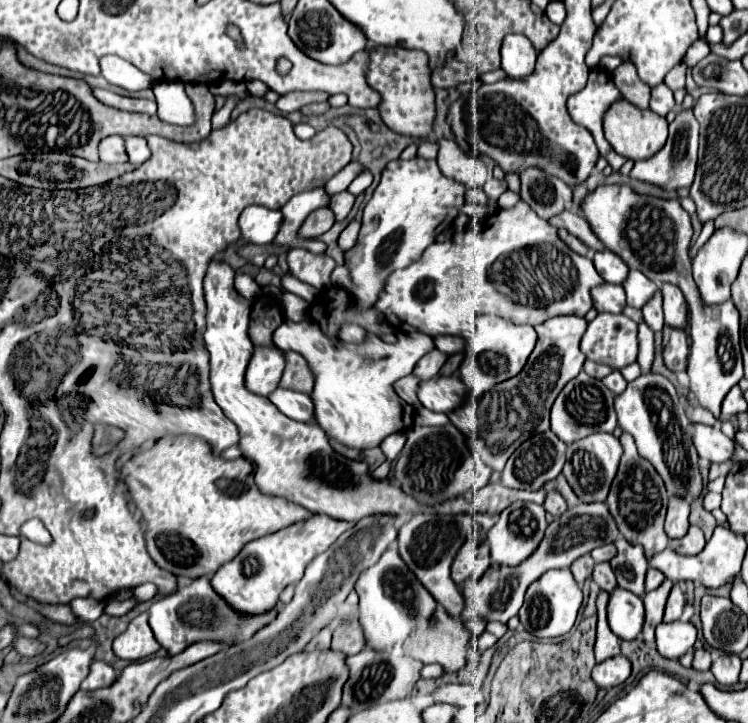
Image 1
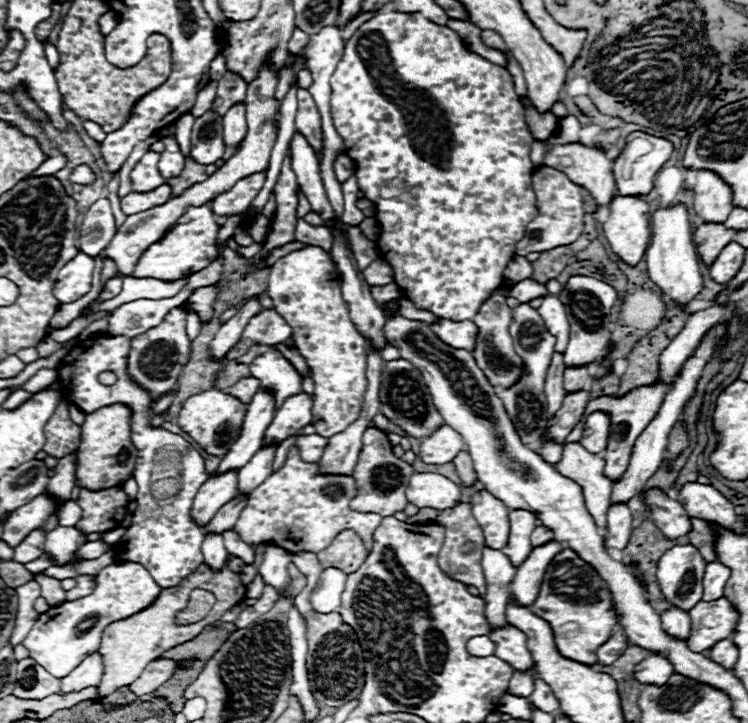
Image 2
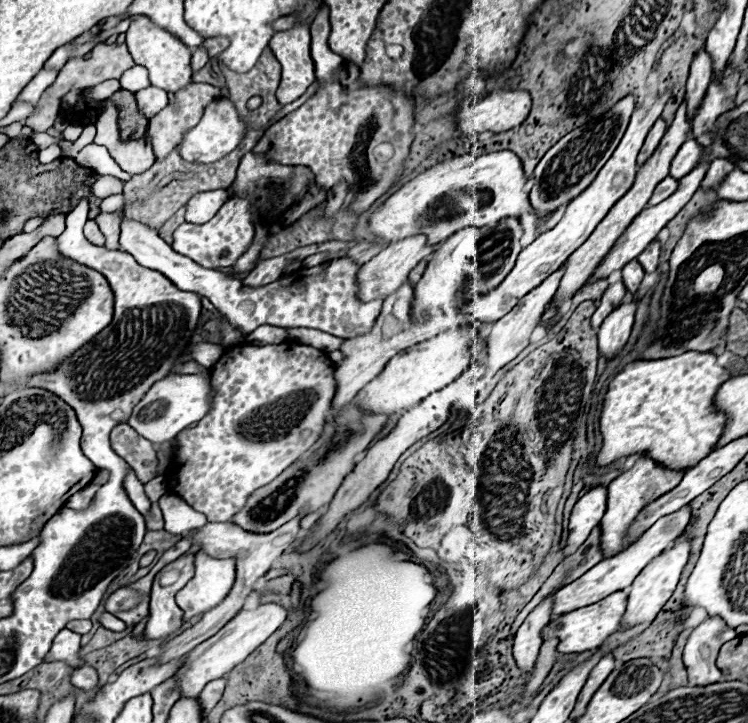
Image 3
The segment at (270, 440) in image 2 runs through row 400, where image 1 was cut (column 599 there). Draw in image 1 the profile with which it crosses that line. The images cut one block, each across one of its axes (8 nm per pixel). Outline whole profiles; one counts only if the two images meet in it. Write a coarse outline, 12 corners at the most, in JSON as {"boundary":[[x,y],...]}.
{"boundary":[[620,284],[592,288],[598,312],[620,314],[626,306]]}

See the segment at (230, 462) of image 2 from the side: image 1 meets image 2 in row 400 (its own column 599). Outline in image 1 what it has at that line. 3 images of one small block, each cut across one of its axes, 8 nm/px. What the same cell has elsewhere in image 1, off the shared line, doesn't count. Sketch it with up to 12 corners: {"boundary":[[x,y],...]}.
{"boundary":[[594,252],[598,274],[612,284],[622,284],[628,266],[612,252]]}

